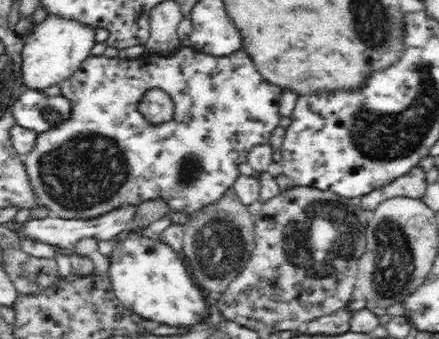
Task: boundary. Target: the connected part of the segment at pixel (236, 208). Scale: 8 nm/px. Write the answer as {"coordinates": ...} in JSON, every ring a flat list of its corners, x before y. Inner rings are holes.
{"coordinates":[[228,191,218,202,190,215,183,224,183,250,184,261,192,274,196,276,200,288,208,293,210,291,223,293,228,284,237,277,242,266,254,248,253,232,254,221,234,191]]}

